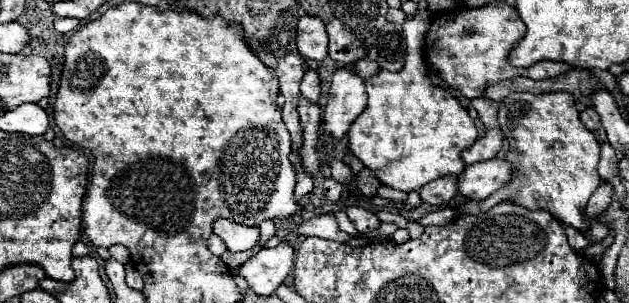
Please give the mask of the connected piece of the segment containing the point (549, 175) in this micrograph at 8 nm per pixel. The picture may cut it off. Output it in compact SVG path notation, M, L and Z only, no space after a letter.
M547 93L547 95L517 95L499 103L497 115L499 127L509 141L507 161L513 163L513 179L485 201L465 201L459 205L459 211L465 215L477 215L489 211L501 201L519 203L531 211L545 209L555 215L559 221L577 227L579 231L587 229L585 205L589 197L599 187L599 141L579 119L575 99L567 93Z

